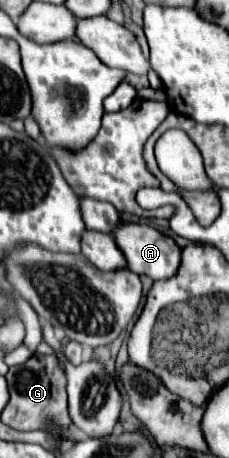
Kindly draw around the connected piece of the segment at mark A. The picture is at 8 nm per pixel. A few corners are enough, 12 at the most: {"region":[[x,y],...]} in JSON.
{"region":[[149,225],[115,235],[129,269],[153,281],[173,277],[181,249]]}

